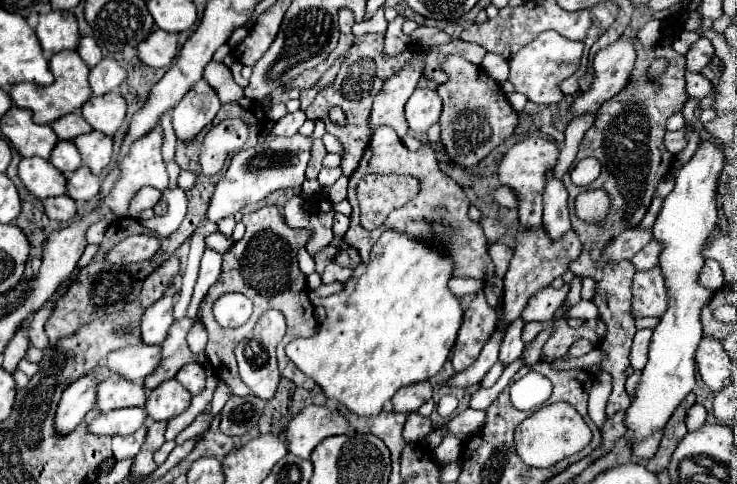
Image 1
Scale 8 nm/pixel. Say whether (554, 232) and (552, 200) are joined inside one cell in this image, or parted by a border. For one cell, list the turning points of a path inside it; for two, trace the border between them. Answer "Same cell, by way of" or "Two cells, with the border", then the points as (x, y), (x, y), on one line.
Same cell, by way of (552, 216)

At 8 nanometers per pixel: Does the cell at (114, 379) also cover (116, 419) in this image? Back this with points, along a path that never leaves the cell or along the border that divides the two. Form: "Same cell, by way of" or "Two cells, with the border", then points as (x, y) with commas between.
Two cells, with the border (102, 413), (106, 414), (107, 412), (116, 409), (144, 407)

